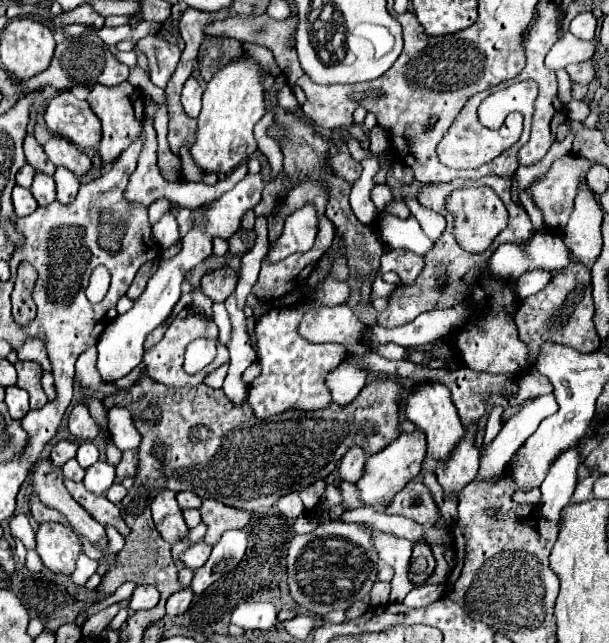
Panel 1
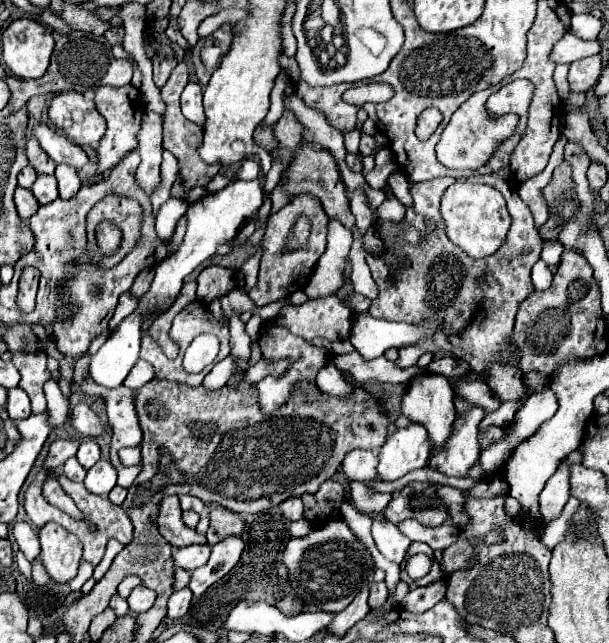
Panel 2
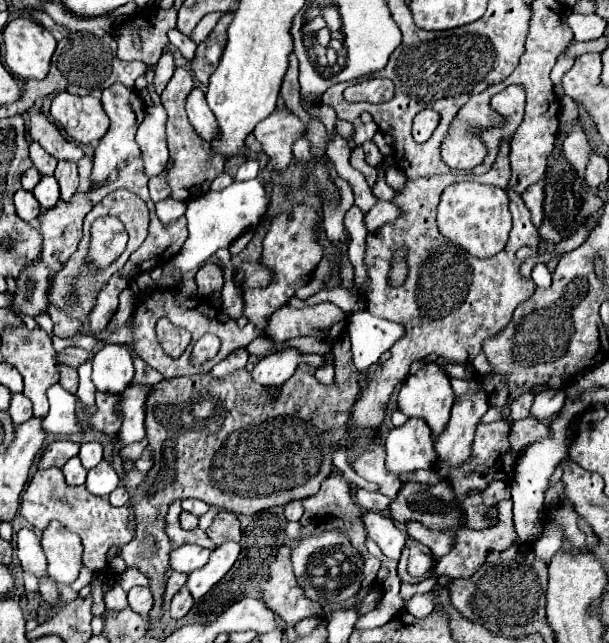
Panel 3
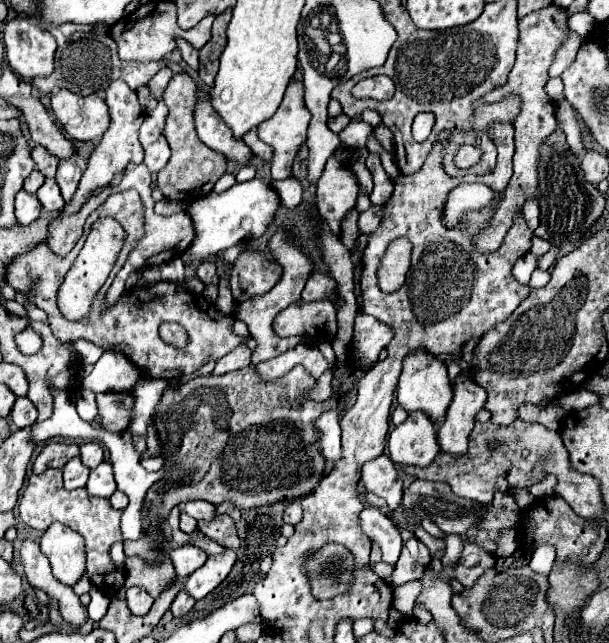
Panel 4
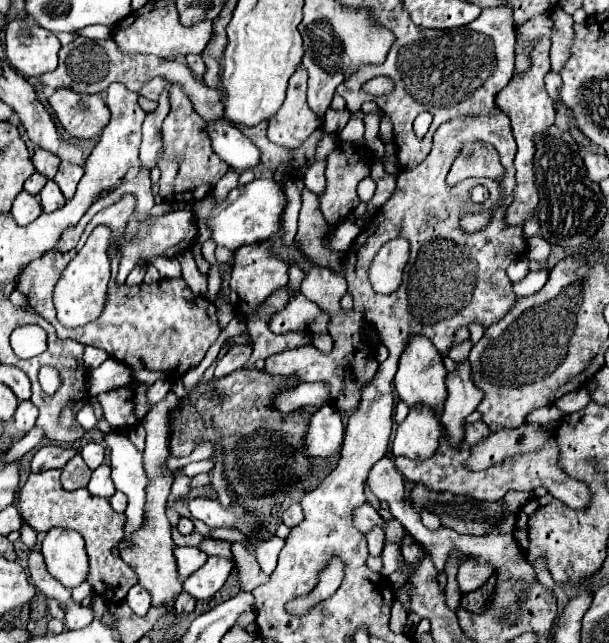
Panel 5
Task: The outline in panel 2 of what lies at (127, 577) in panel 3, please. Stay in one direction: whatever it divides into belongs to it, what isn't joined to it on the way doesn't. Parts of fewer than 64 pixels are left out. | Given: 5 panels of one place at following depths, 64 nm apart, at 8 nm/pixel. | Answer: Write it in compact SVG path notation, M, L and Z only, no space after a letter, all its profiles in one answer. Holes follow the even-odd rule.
M126 576L122 582L120 582L120 586L118 586L118 592L120 592L120 596L128 596L130 592L132 592L132 588L134 586L138 586L138 584L142 584L142 580L138 578L138 576Z

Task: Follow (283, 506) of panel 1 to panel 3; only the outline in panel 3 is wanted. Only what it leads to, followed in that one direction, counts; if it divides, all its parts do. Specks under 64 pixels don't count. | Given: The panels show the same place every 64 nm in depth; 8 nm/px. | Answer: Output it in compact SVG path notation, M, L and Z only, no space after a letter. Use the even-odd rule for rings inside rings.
M294 500L292 504L286 504L286 506L284 506L284 516L286 516L286 520L298 522L298 520L302 518L302 512L304 512L304 508L302 508L302 502L300 502L300 500Z

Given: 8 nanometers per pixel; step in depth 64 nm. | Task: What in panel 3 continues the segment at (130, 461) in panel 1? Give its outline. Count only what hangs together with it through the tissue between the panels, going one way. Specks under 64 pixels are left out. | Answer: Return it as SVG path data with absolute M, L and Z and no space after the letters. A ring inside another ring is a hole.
M144 438L139 442L124 447L121 450L120 455L122 458L124 458L124 460L136 461L140 459L141 454L144 451L144 449L146 449L147 445L148 445L147 439Z

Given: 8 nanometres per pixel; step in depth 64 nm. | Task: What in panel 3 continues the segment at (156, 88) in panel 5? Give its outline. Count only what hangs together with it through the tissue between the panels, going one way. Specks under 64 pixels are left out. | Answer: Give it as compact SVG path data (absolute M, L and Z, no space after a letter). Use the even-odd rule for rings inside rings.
M164 52L164 56L158 60L158 64L156 64L156 70L154 70L154 80L152 80L152 84L154 84L154 90L156 90L156 94L162 94L162 90L166 88L166 84L170 82L170 78L172 78L172 74L174 74L174 60L172 60L172 54L170 52Z

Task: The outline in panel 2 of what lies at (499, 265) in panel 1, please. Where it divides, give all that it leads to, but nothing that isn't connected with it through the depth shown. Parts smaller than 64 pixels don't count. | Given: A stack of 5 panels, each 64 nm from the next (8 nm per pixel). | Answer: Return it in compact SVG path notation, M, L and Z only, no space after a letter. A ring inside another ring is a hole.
M546 240L542 248L540 260L544 260L548 266L558 266L560 264L560 254L562 254L562 244L558 240Z

